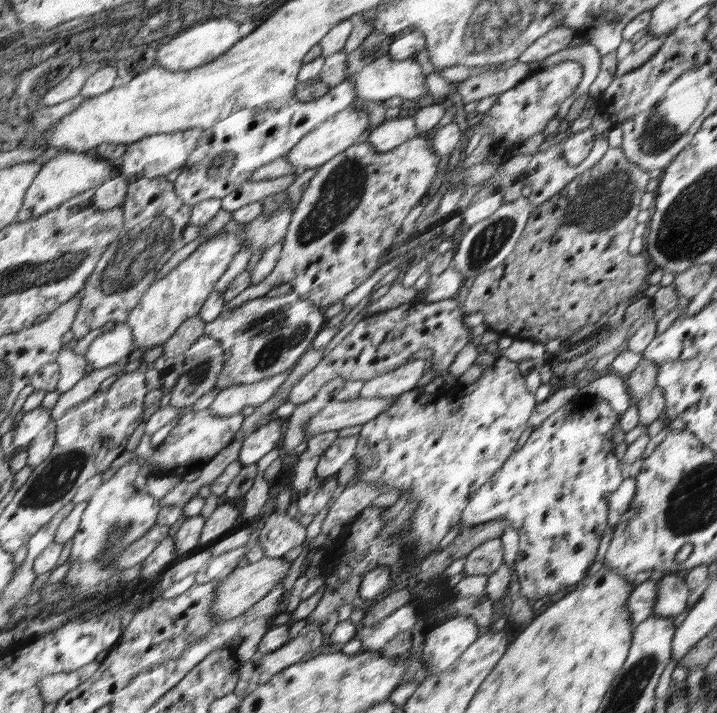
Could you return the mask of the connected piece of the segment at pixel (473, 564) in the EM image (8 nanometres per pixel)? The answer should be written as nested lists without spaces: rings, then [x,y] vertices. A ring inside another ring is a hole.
[[[500,537],[481,543],[466,556],[466,577],[476,574],[490,577],[503,564],[503,557],[504,548]]]

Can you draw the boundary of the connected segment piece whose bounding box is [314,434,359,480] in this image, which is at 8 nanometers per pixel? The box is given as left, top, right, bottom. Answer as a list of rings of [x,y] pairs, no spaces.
[[[359,434],[336,437],[324,451],[324,454],[320,456],[314,477],[324,480],[326,477],[336,475],[340,468],[355,454],[355,449],[359,444],[358,436]]]

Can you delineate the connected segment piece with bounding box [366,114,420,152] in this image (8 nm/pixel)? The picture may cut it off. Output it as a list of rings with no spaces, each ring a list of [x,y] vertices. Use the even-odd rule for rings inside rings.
[[[403,114],[391,120],[385,120],[380,126],[372,129],[366,140],[375,146],[377,152],[386,152],[407,140],[416,138],[419,134],[416,131],[414,117]]]

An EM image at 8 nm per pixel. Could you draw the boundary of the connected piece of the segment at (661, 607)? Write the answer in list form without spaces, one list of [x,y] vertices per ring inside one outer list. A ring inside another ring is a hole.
[[[668,574],[658,581],[658,596],[652,615],[674,616],[687,608],[690,592],[685,581],[674,574]]]

